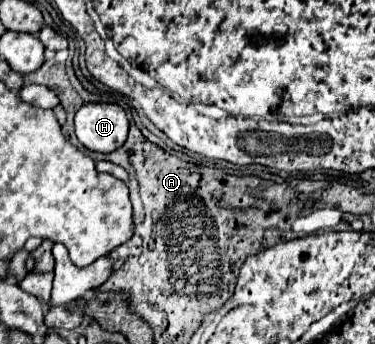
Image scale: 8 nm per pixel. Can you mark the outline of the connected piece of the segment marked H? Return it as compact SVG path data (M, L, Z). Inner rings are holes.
M85 103L75 115L75 135L91 151L119 149L129 131L125 111L115 103Z

